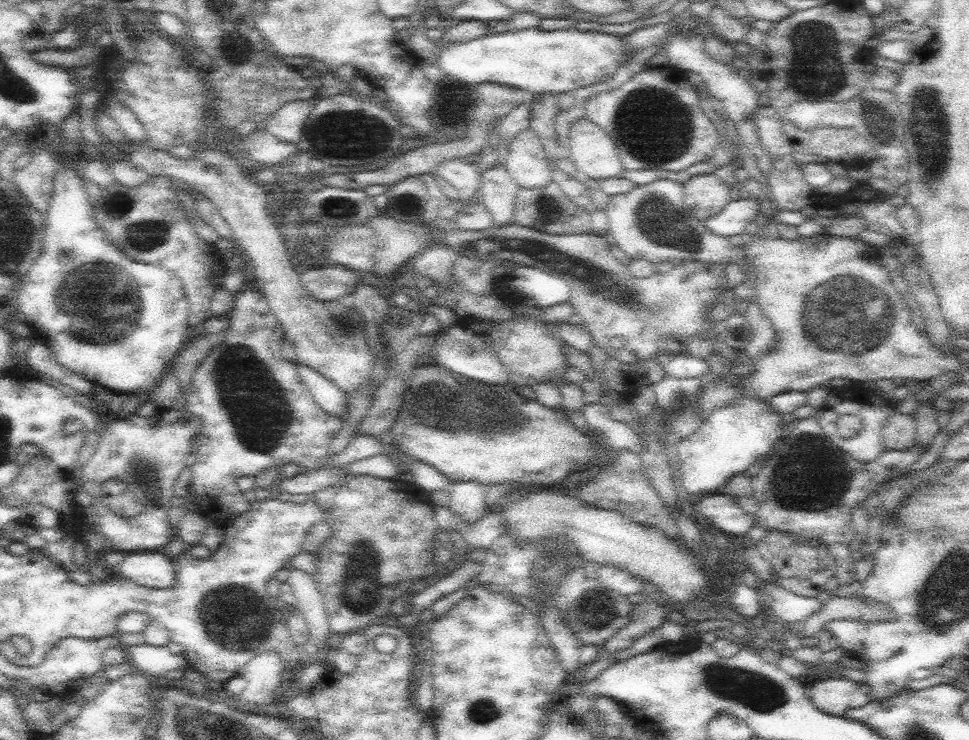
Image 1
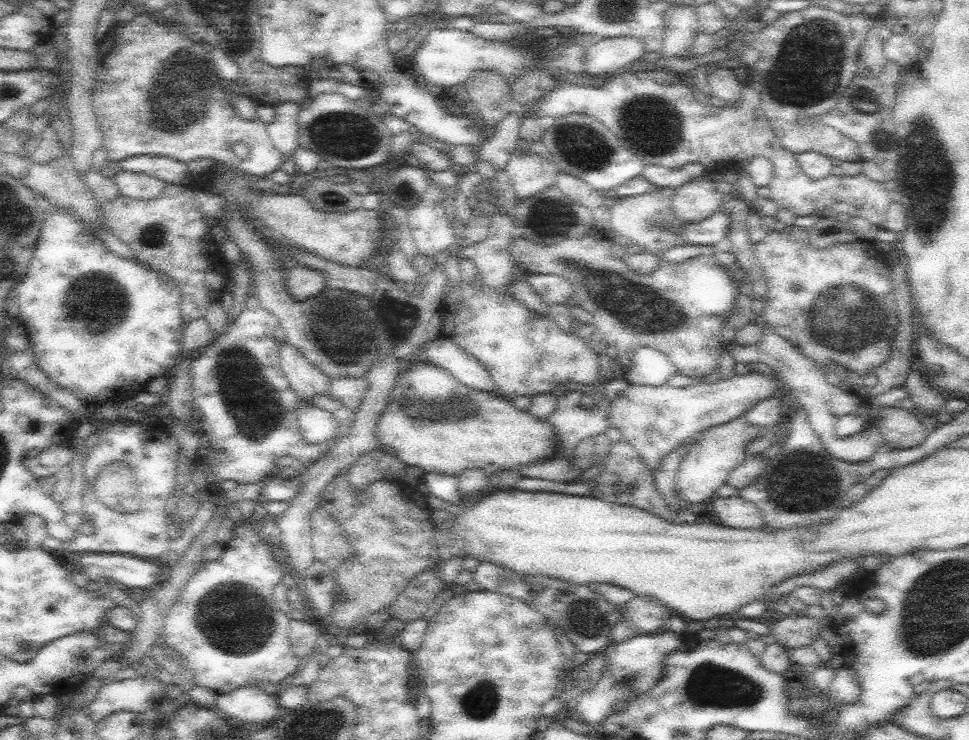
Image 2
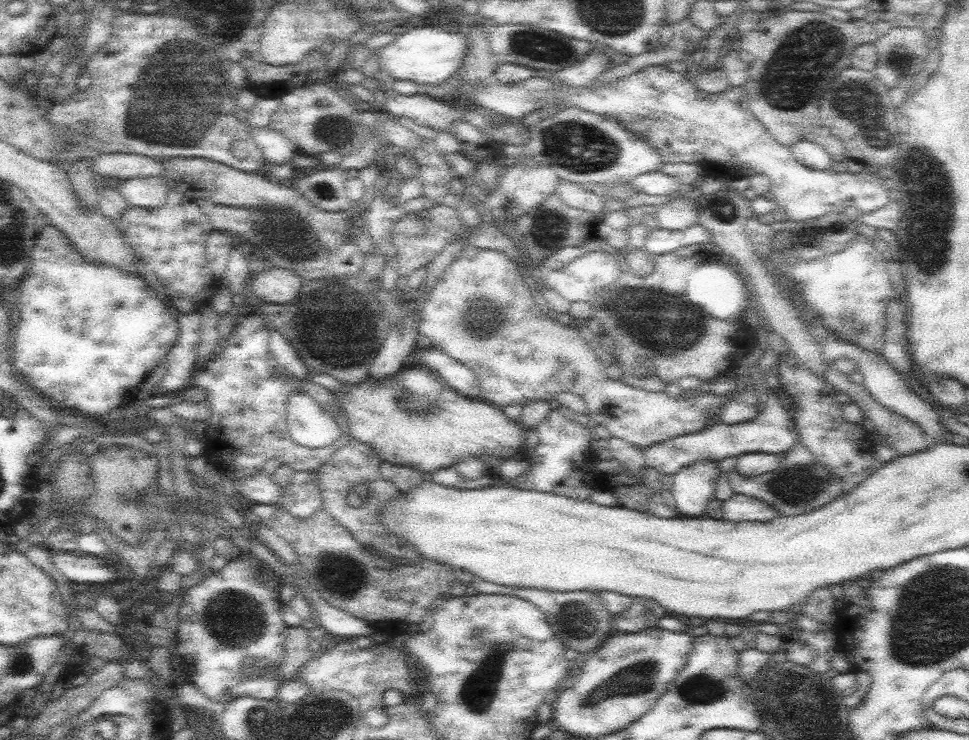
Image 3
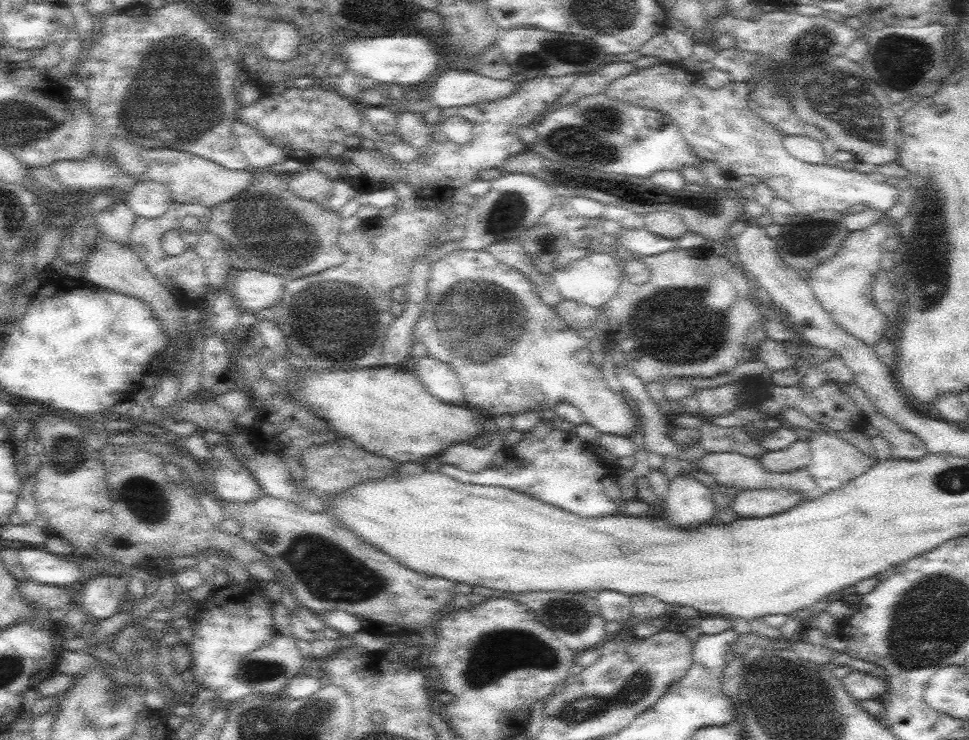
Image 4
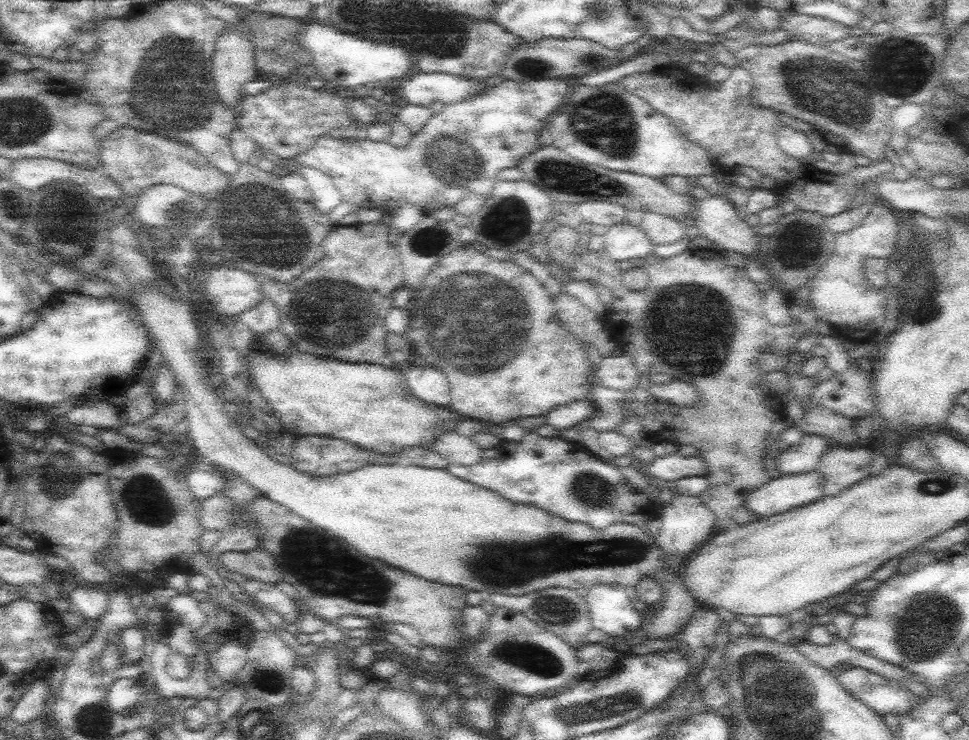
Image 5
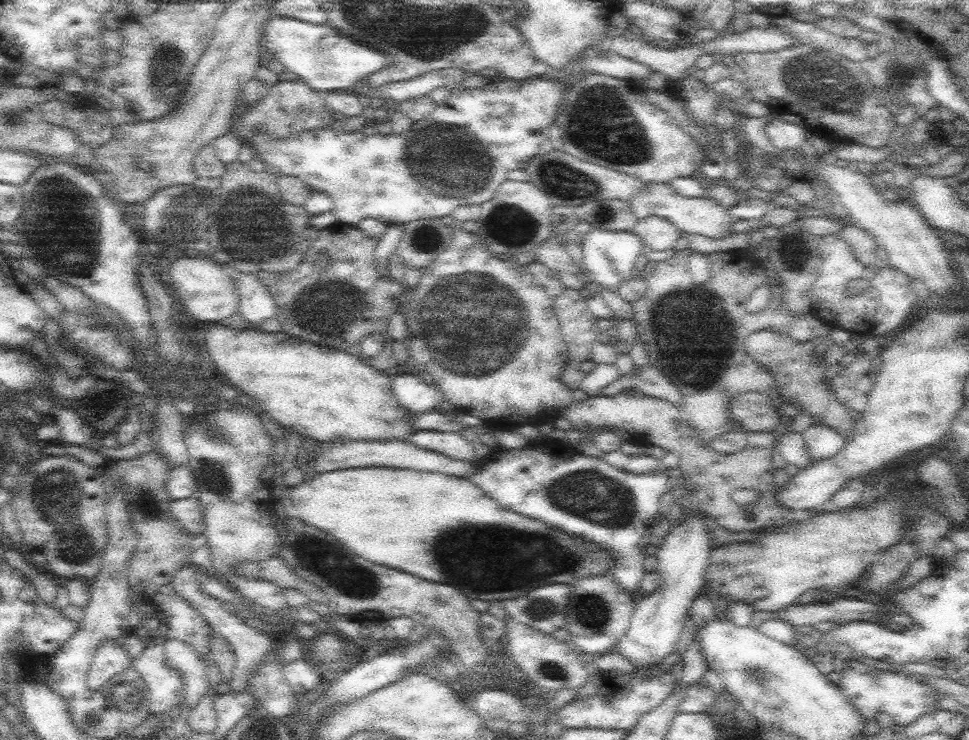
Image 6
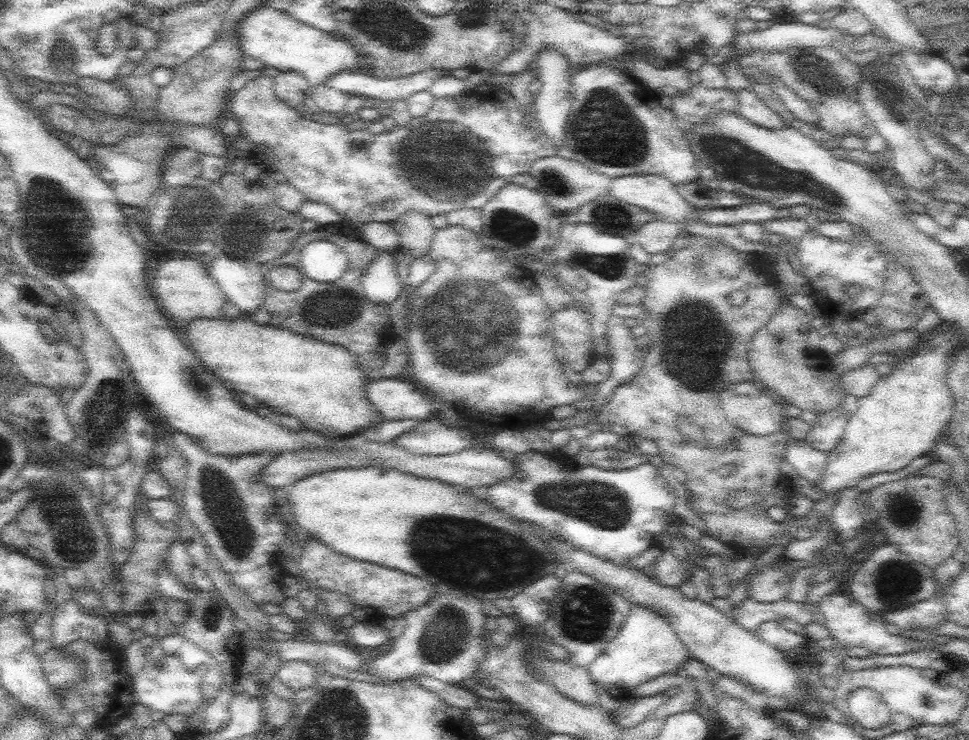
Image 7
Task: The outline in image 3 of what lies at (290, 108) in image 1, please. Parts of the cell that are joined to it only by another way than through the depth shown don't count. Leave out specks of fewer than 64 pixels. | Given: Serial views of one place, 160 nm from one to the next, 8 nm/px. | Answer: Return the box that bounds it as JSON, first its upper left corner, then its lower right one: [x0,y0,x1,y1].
[250,126,298,168]

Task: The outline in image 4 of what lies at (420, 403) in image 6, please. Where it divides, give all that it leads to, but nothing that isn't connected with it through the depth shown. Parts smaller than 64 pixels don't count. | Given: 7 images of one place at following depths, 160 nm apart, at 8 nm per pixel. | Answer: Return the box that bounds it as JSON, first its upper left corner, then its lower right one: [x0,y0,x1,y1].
[417,354,464,404]

